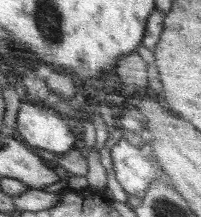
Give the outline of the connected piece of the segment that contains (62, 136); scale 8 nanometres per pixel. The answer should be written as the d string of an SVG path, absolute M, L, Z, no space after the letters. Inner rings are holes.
M24 96L16 122L22 142L34 151L43 148L59 156L75 144L69 126L57 111L43 110L43 105L28 102Z

